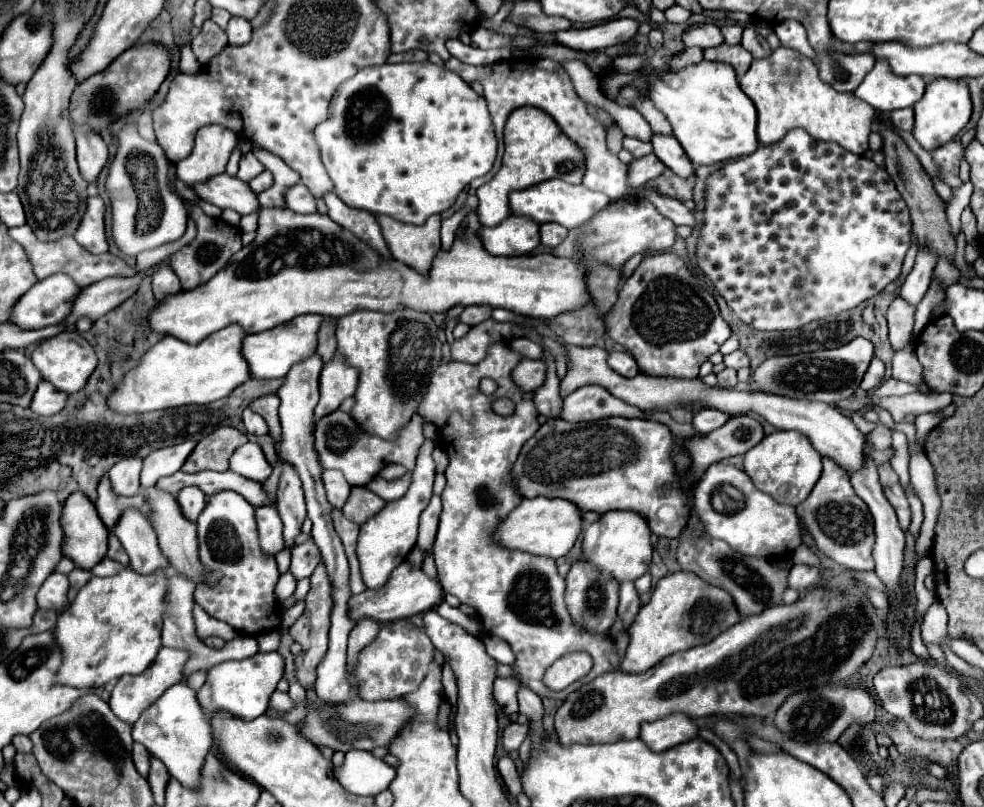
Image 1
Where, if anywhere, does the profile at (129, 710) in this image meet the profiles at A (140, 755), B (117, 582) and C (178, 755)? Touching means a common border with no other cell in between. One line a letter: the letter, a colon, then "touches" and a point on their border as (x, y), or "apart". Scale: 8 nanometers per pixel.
A: apart
B: touches (138, 673)
C: touches (156, 699)

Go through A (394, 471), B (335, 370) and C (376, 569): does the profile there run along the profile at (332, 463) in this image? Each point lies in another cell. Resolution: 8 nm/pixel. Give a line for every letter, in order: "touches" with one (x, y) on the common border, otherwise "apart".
A: touches (393, 463)
B: touches (327, 414)
C: touches (417, 455)

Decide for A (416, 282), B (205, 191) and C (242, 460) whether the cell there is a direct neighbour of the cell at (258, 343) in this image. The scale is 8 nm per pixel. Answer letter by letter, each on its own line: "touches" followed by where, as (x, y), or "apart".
A: touches (287, 321)
B: apart
C: apart

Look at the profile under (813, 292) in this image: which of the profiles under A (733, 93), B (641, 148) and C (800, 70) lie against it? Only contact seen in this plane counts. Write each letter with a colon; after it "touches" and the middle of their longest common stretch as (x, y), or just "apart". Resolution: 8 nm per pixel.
A: touches (744, 155)
B: apart
C: touches (816, 138)

